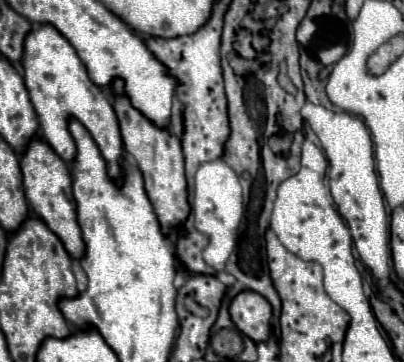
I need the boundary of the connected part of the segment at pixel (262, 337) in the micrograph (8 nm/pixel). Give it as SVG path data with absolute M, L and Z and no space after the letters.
M242 291L230 303L230 317L234 325L252 341L266 341L270 333L270 303L256 291Z

